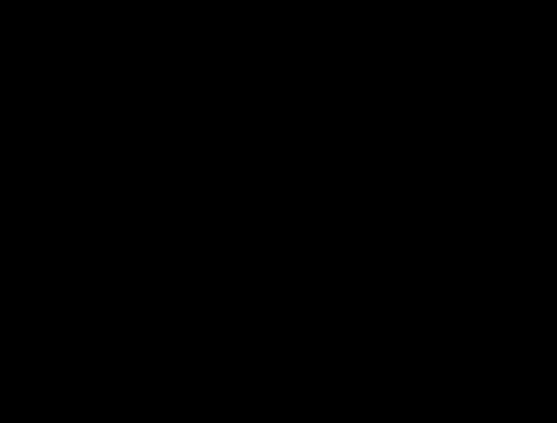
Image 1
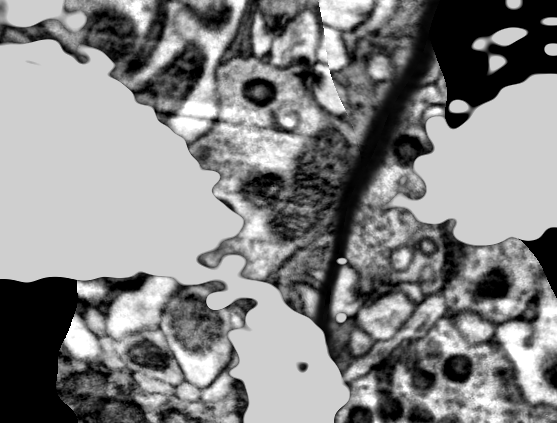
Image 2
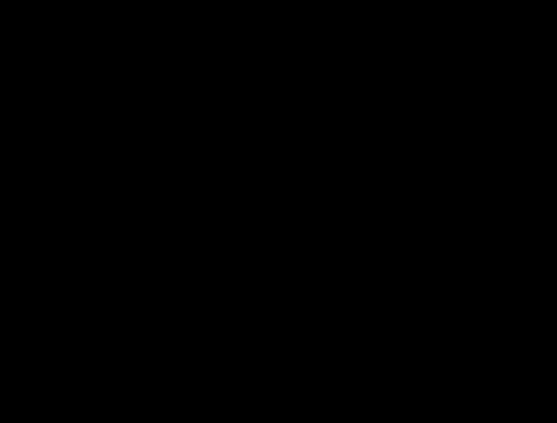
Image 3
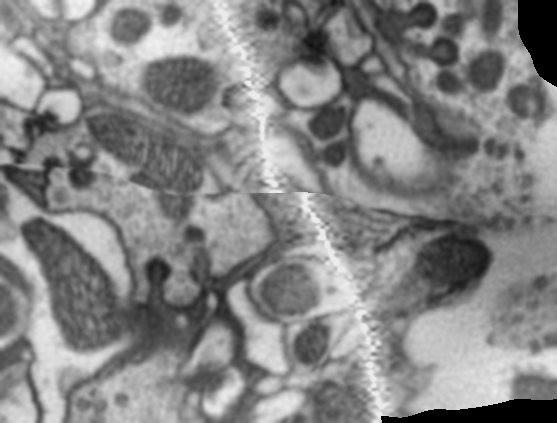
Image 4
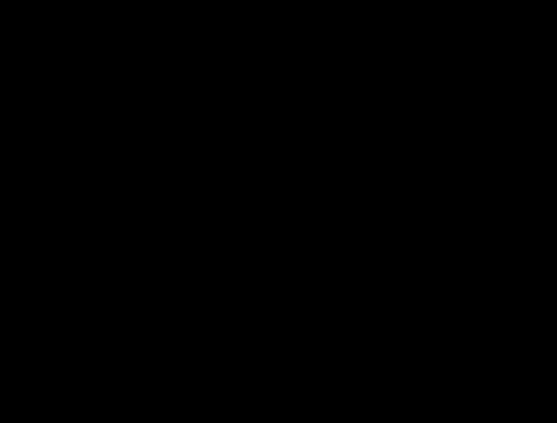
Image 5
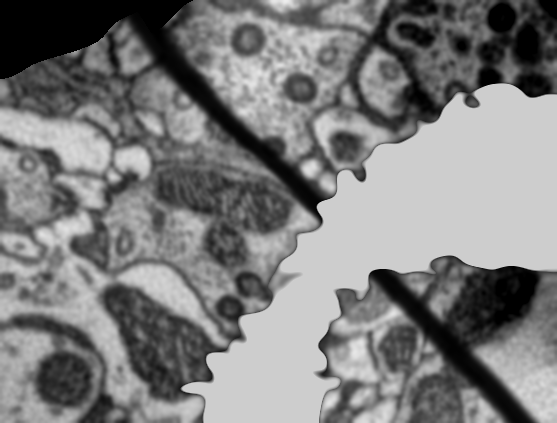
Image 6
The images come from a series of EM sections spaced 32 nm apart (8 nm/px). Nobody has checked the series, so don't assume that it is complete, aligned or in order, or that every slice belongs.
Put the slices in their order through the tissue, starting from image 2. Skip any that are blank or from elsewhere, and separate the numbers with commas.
2, 4, 6

